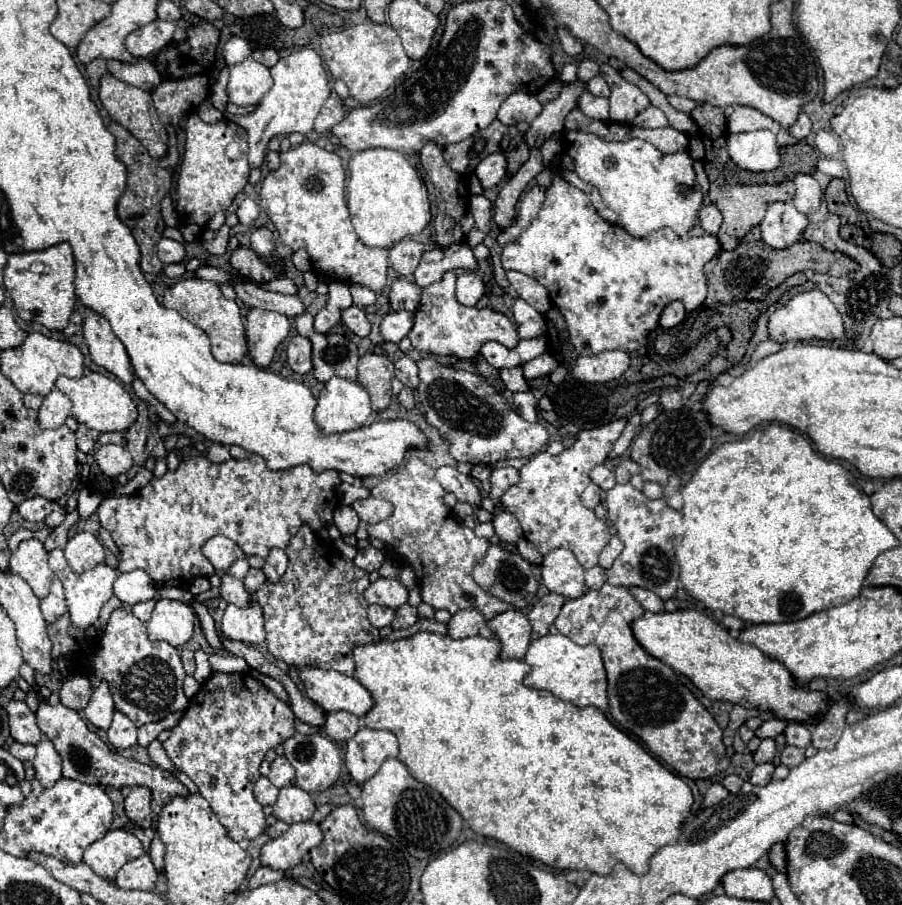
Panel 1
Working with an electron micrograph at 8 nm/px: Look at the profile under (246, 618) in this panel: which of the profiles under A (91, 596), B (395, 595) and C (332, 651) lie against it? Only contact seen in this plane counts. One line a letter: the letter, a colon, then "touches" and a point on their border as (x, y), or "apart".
A: apart
B: apart
C: touches (262, 617)

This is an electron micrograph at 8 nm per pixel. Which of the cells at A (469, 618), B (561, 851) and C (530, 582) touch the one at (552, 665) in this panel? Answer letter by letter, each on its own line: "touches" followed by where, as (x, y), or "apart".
A: apart
B: touches (554, 694)
C: apart

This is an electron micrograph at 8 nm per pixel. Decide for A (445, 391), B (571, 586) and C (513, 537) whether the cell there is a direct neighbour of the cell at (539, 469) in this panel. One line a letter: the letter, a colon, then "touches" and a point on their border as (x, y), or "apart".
A: touches (536, 452)
B: touches (572, 553)
C: touches (515, 518)

